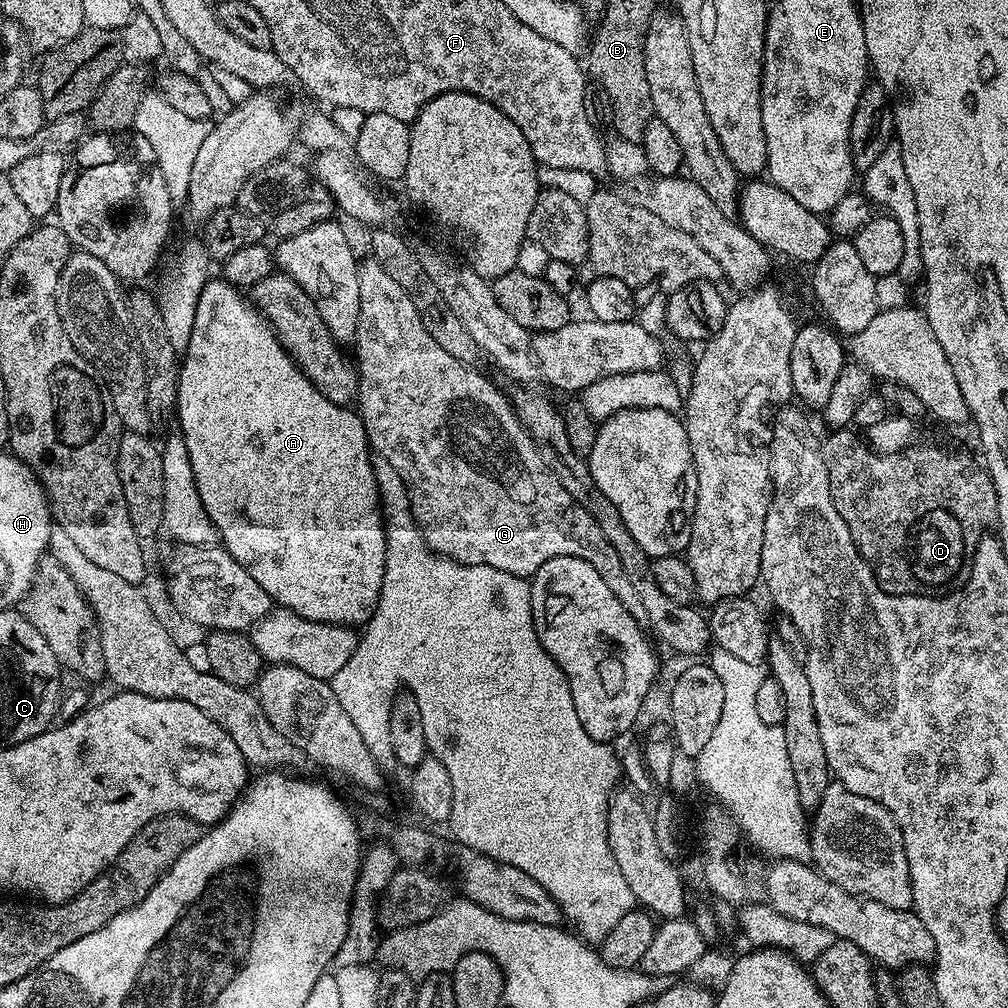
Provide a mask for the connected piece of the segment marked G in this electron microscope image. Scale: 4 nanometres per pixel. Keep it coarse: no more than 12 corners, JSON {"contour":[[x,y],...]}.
{"contour":[[371,258],[354,363],[371,451],[429,548],[531,578],[598,522],[509,397]]}

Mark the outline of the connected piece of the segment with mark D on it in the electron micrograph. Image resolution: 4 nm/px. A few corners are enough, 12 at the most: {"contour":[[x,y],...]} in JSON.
{"contour":[[822,447],[874,583],[936,594],[967,573],[996,491],[960,452]]}

